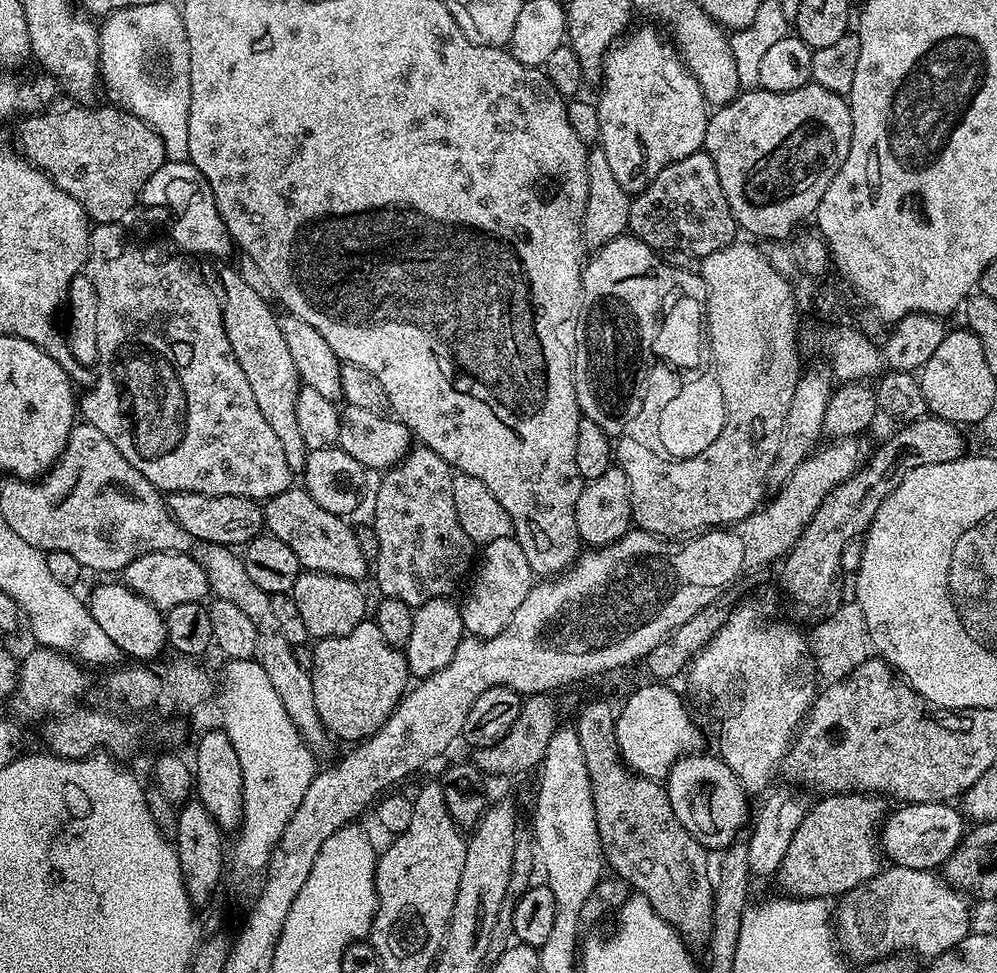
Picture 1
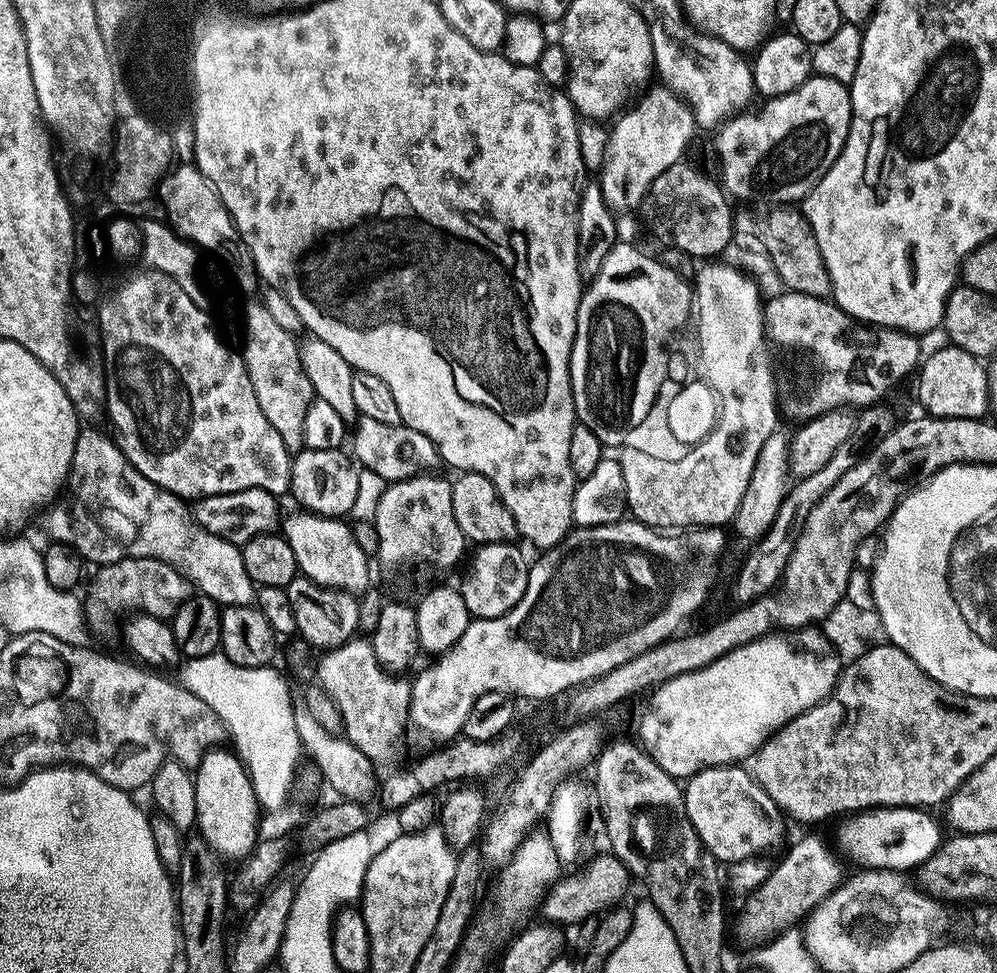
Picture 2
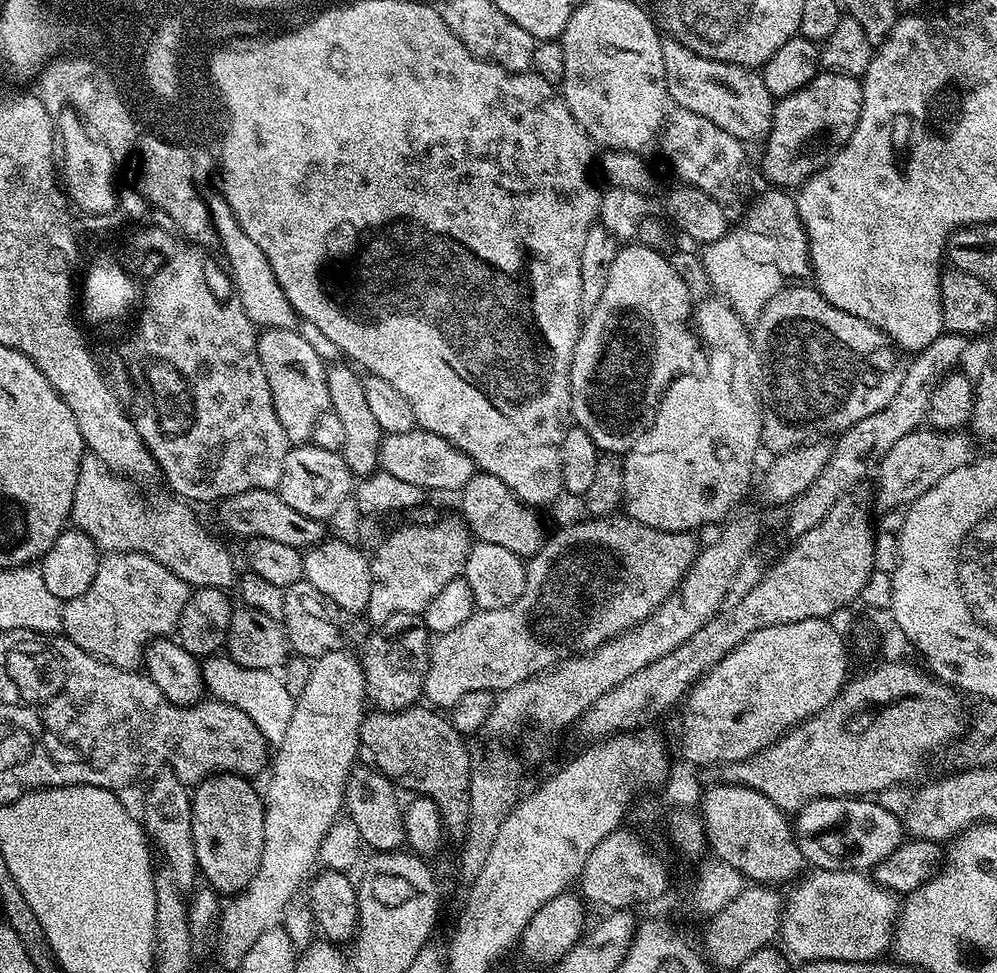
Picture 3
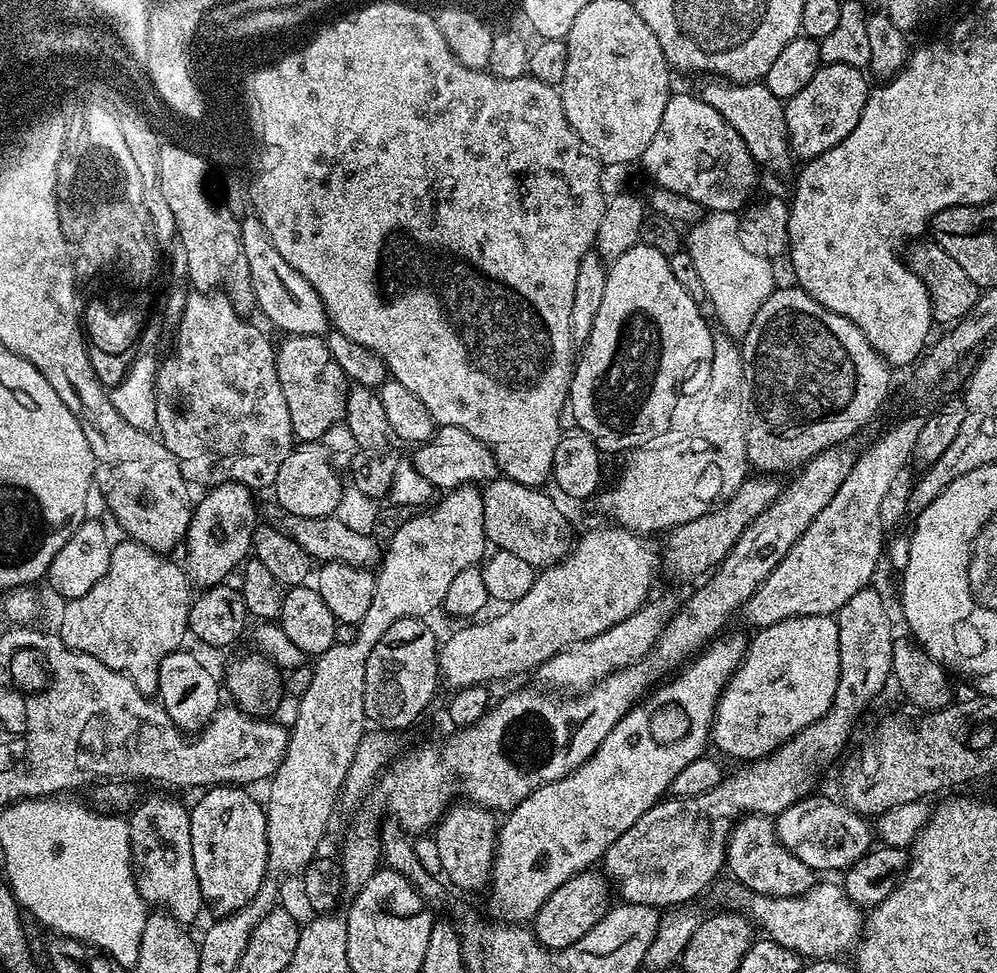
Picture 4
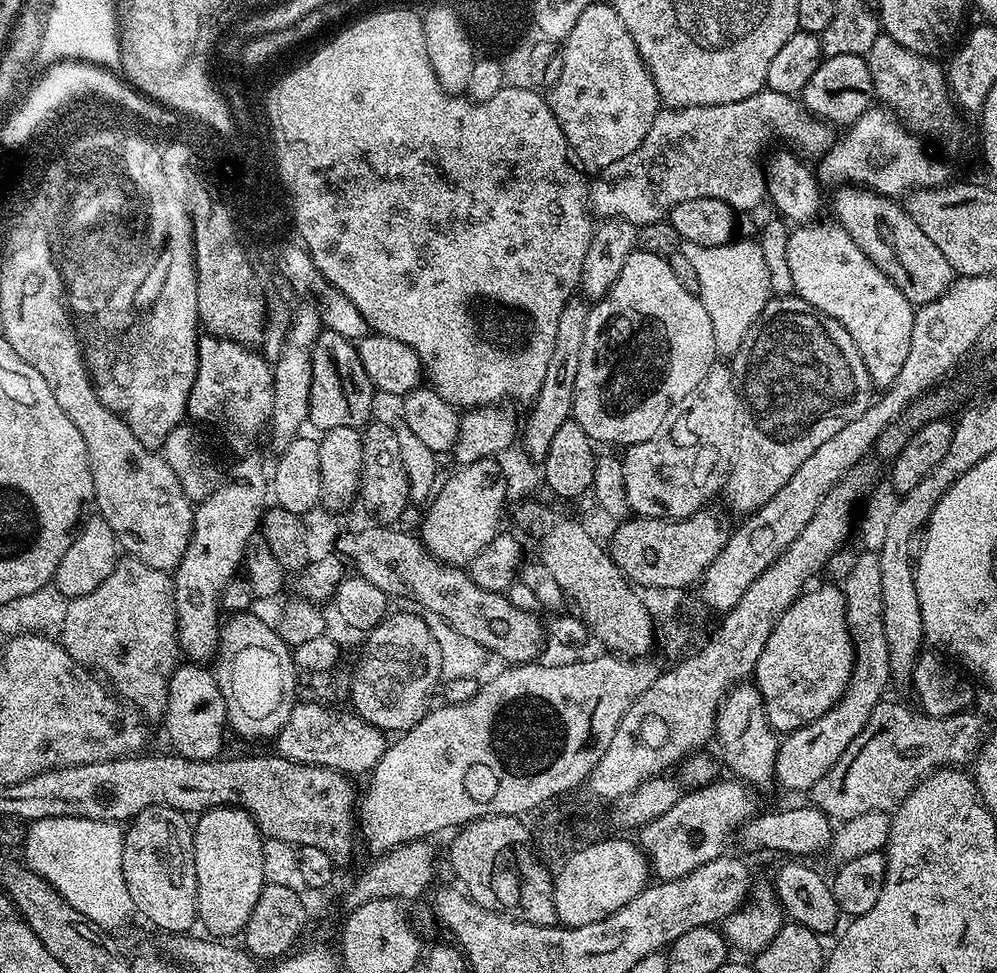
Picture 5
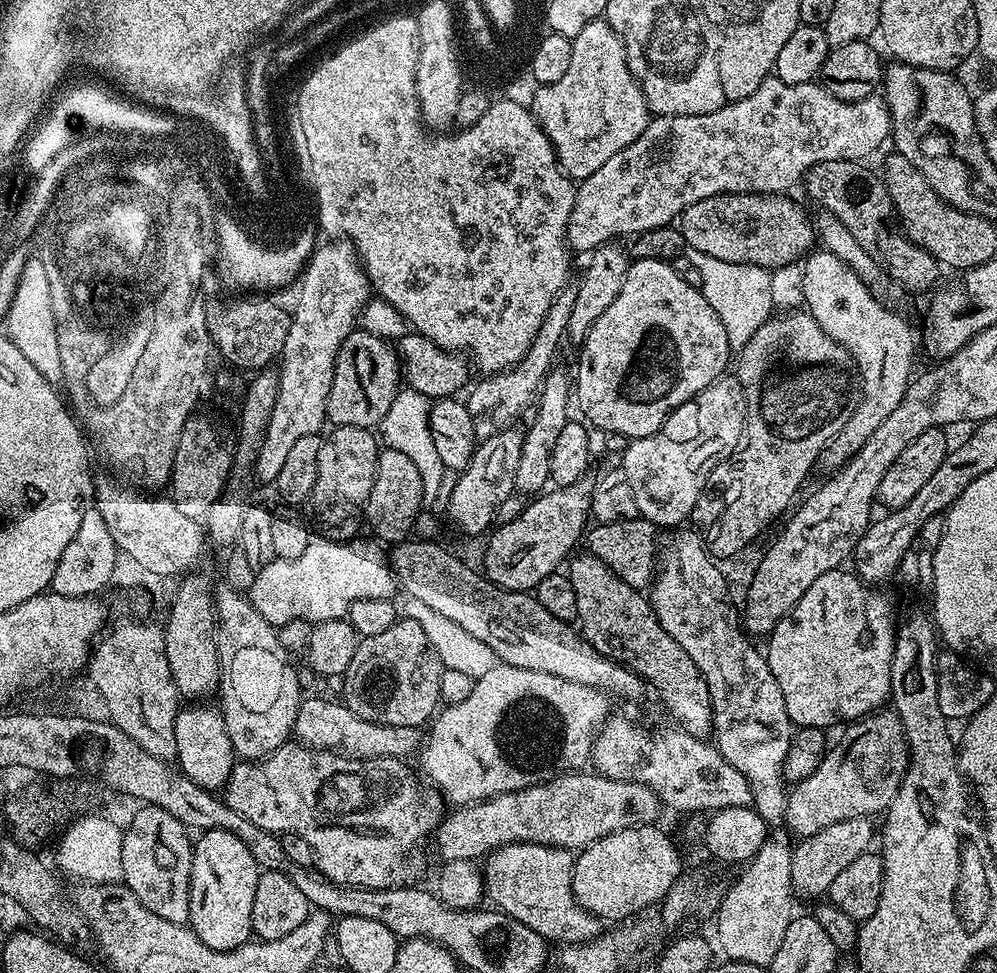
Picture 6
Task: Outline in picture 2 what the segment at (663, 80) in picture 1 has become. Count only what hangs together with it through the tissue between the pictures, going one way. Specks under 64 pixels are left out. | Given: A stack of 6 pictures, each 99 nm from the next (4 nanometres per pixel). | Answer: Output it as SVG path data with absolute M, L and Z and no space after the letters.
M657 87L641 100L636 109L625 111L607 137L607 156L602 164L604 173L598 177L598 183L602 198L613 213L632 212L635 208L637 211L644 203L658 166L681 163L683 156L680 155L687 148L688 139L698 132L689 106L668 88Z

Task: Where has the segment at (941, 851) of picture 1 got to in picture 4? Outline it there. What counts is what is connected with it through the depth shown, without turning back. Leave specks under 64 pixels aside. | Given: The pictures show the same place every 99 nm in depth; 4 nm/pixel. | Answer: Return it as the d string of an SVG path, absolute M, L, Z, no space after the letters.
M816 795L805 796L803 800L790 805L786 811L775 817L776 833L786 850L802 858L802 862L806 862L806 866L810 866L813 872L839 873L870 851L874 844L874 828L847 803L835 804L824 796Z

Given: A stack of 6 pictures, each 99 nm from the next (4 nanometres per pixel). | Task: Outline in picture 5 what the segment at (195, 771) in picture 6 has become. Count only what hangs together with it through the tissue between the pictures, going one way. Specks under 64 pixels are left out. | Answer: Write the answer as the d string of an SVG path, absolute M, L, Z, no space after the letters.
M184 662L173 672L168 683L168 708L162 725L168 731L179 755L190 760L214 760L224 748L224 732L228 723L226 702L215 675L196 662Z

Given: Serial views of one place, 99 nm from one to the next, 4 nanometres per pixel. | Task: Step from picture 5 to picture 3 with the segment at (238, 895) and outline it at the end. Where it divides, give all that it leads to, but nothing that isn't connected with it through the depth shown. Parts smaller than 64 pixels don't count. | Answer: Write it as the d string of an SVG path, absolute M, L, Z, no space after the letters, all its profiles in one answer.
M221 774L210 776L195 785L192 797L192 841L199 875L206 879L207 887L219 892L221 897L231 898L243 892L260 868L264 849L264 801L261 793L251 788L243 776Z

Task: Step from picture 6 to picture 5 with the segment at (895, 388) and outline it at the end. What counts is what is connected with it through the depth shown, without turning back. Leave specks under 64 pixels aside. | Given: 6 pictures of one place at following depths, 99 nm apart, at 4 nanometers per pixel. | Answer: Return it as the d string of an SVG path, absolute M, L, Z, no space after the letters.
M835 222L816 223L801 223L788 234L786 258L793 272L795 295L842 325L850 338L854 338L854 346L858 346L858 354L862 354L862 362L866 362L866 370L870 370L873 385L880 390L889 388L898 378L906 362L906 354L910 354L910 334L914 330L916 308L904 297L902 290L898 290L898 286L894 286L894 282L890 282L890 278L886 278L886 274L882 274L882 270L878 270L878 266L874 266L866 254L862 254L842 225Z

